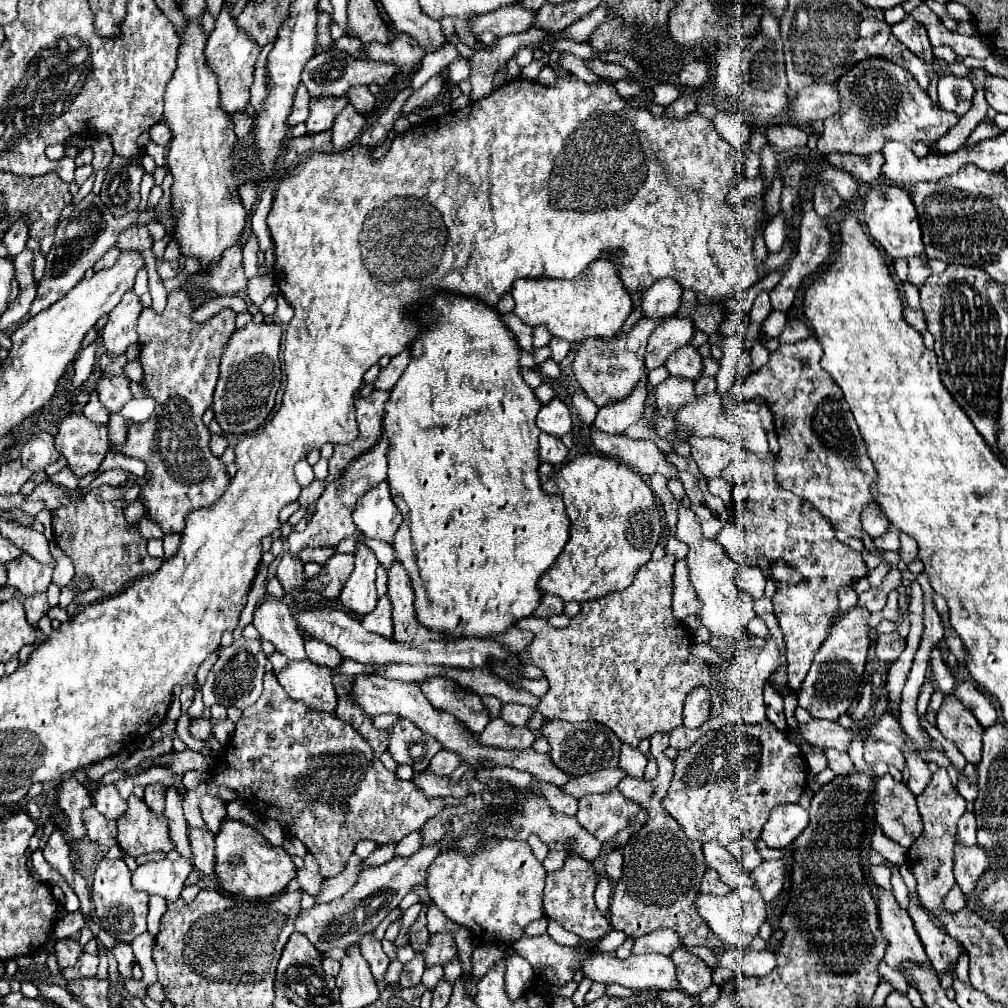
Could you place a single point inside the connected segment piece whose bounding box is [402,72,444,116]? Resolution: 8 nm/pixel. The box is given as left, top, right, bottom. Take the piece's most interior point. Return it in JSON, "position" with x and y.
{"position":[431,89]}

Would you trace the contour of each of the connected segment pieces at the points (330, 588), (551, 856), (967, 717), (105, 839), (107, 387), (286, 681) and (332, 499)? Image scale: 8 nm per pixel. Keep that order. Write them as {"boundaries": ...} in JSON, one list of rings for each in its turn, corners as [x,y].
{"boundaries":[[[[336,552],[324,564],[324,570],[308,582],[308,586],[312,586],[314,590],[320,590],[324,594],[324,598],[334,600],[334,598],[338,598],[344,582],[348,580],[348,574],[352,572],[352,566],[354,566],[354,556],[352,554]]],[[[550,850],[548,856],[544,858],[544,868],[546,872],[554,872],[554,870],[560,870],[560,866],[564,866],[564,860],[566,860],[567,852],[564,850]]],[[[954,696],[944,698],[940,714],[936,716],[936,728],[958,746],[958,750],[970,764],[980,762],[984,728],[972,716],[972,712],[964,708],[964,704],[958,698]]],[[[94,806],[82,810],[82,822],[86,826],[88,840],[108,848],[116,844],[116,824],[110,824]]],[[[112,376],[112,378],[100,378],[96,384],[96,392],[100,396],[100,402],[106,406],[110,414],[118,414],[120,408],[132,400],[130,392],[130,380],[126,376]]],[[[300,660],[288,662],[288,666],[276,676],[292,700],[304,702],[310,710],[334,714],[338,696],[334,692],[330,668]]],[[[382,432],[382,436],[378,438],[378,442],[366,450],[364,454],[360,454],[358,458],[354,458],[338,476],[338,480],[328,482],[322,496],[316,500],[316,512],[312,516],[312,520],[308,522],[306,530],[302,532],[292,532],[288,536],[288,550],[294,558],[300,556],[300,552],[304,548],[336,548],[342,540],[350,538],[356,530],[356,524],[352,522],[352,510],[358,502],[358,498],[362,498],[362,494],[376,482],[386,480],[386,472],[388,472],[388,450],[390,448],[390,440],[388,436]]]]}

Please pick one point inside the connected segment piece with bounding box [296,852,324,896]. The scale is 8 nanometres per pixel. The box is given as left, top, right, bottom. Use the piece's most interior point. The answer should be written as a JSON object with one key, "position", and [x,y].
{"position":[308,877]}

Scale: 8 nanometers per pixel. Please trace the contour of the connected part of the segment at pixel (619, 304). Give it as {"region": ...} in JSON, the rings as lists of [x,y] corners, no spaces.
{"region":[[[612,252],[608,256],[602,254],[592,264],[588,264],[576,278],[540,278],[540,280],[516,280],[510,290],[516,302],[516,316],[520,316],[526,324],[546,324],[552,336],[564,338],[568,342],[580,342],[590,336],[614,336],[626,322],[632,312],[632,298],[628,290],[622,286],[618,276],[618,264],[612,260]]]}

